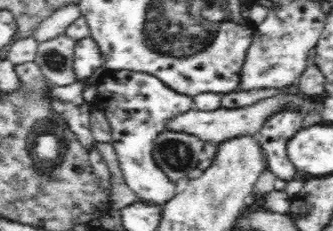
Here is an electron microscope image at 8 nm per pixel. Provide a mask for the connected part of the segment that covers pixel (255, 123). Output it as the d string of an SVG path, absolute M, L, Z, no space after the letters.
M297 93L277 94L271 96L271 98L265 98L261 102L257 102L253 106L245 106L245 108L219 108L212 112L189 110L169 120L169 122L165 122L165 130L194 134L207 143L217 145L229 140L229 138L239 138L239 136L245 136L245 134L257 136L259 130L261 130L261 126L265 124L265 120L286 109L293 109L293 111L307 115L308 113L316 112L317 104L315 102L305 102Z

